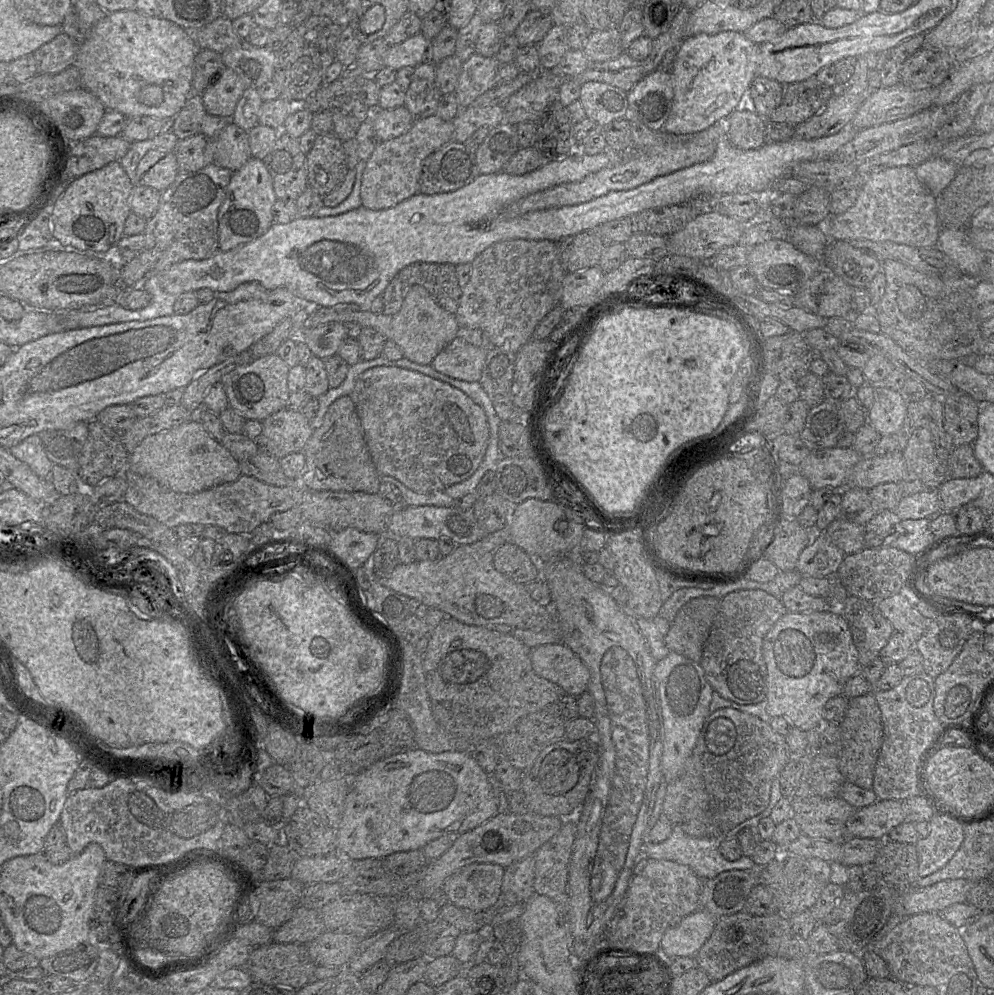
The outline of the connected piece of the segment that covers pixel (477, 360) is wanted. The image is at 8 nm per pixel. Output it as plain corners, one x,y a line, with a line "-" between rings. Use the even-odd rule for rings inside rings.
455,337
431,362
438,372
451,378
479,382
490,349
476,347

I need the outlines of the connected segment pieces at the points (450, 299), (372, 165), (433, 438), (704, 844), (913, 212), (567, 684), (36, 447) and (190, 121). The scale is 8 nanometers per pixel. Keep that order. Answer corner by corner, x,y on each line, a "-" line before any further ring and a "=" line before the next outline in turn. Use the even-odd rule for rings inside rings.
416,262
406,266
384,290
382,313
396,314
410,288
420,285
440,307
455,314
461,296
461,287
458,284
455,269
456,266
451,263
=
436,115
414,122
411,129
392,140
379,142
371,157
368,159
363,173
361,185
362,206
371,210
384,210
396,206
419,191
419,178
424,160
453,140
453,121
445,121
=
378,366
366,370
350,393
365,441
379,475
396,478
420,494
444,491
465,481
481,463
488,443
489,424
484,410
459,389
416,371
=
675,825
668,838
657,843
643,842
638,852
638,859
664,859
676,862
691,869
700,879
710,879
717,874
728,870
751,869
755,865
750,857
741,856
735,861
727,861
720,857
716,851
720,837
689,837
681,830
680,825
=
908,166
885,168
882,170
871,172
869,175
866,175
866,177
862,177
862,178
864,179
863,184
858,189
858,195
854,204
844,213
839,215
827,216
818,224
820,230
826,236
827,241
870,240
873,242
894,242
894,243
903,244
911,247
918,247
918,248
936,246
939,232
940,232
940,224
936,214
935,197
929,196
923,190
923,188
921,187
921,185
916,179
915,168
908,167
=
563,642
530,648
533,671
556,684
564,694
577,697
587,690
589,670
=
32,435
9,449
11,454
26,463
32,471
43,479
49,479
54,463
47,457
39,435
=
191,95
182,110
175,116
171,131
180,140
199,134
206,114
202,96

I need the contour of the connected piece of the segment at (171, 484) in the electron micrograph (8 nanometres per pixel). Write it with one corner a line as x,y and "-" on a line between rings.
189,421
147,436
132,452
128,470
143,477
151,477
177,493
201,492
234,482
242,475
240,462
200,421

